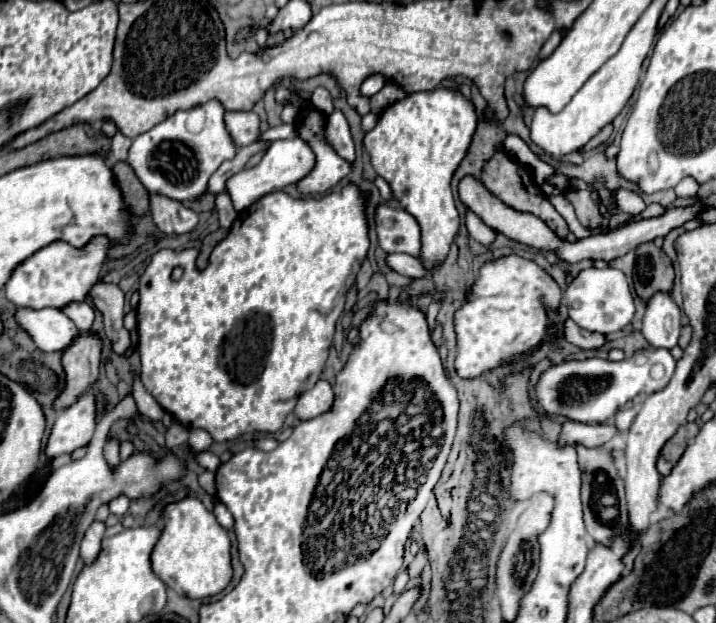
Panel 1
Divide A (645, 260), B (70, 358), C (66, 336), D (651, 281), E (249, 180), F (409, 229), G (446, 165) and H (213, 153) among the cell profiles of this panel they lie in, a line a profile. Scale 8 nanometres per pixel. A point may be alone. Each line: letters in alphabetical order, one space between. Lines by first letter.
A D
B
C
E
F
G
H

